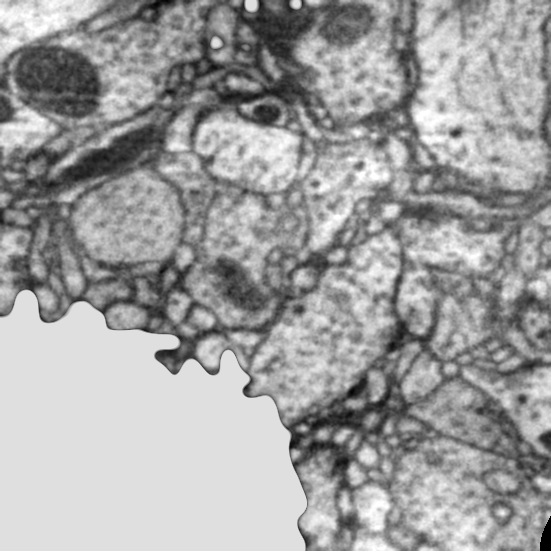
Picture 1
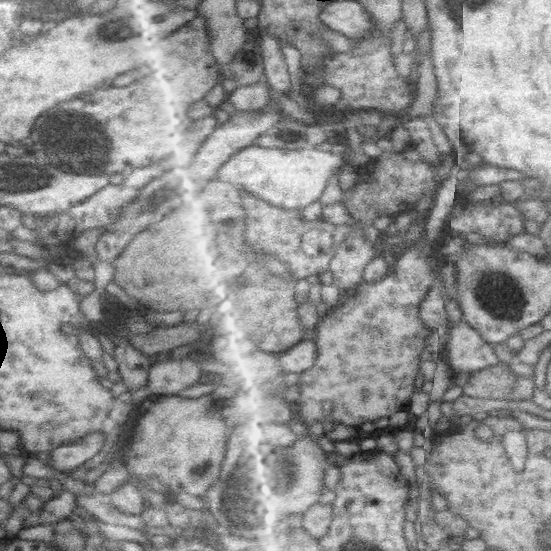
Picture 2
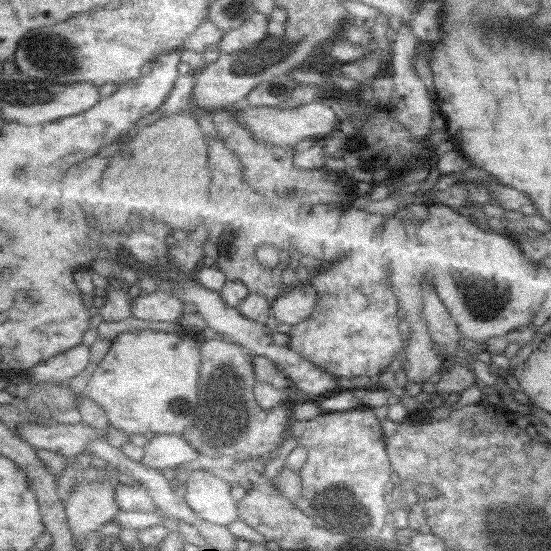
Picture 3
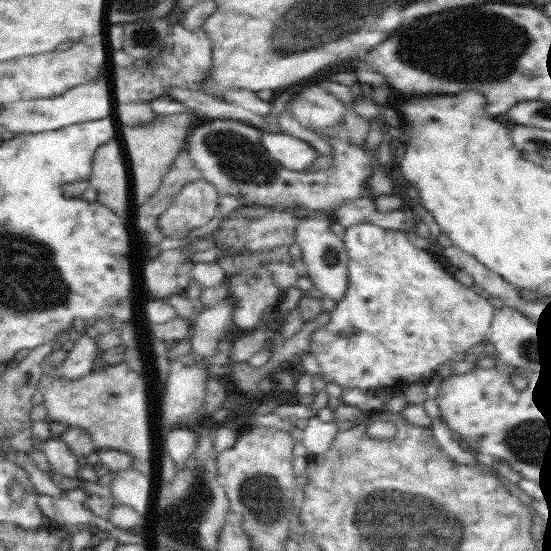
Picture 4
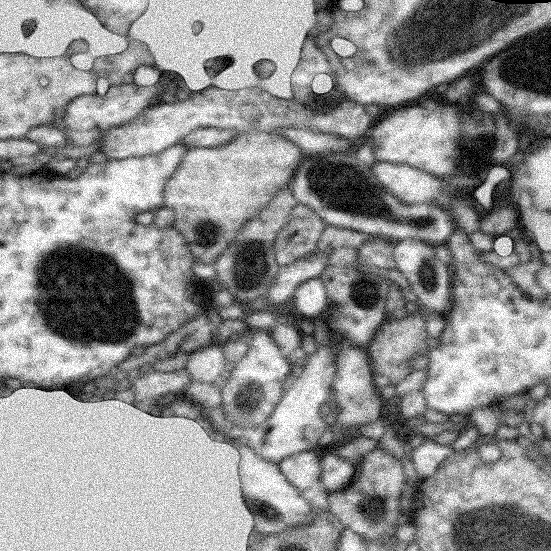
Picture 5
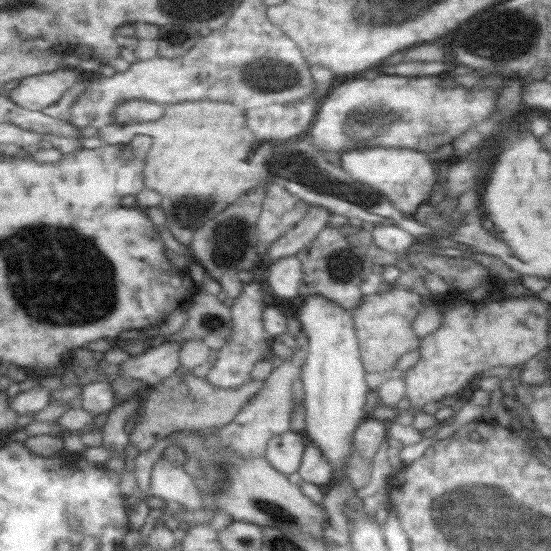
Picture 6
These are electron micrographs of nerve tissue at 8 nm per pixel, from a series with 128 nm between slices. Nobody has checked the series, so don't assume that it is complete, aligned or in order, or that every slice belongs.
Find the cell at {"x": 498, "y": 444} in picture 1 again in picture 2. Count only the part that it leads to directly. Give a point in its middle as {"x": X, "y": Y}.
{"x": 495, "y": 383}

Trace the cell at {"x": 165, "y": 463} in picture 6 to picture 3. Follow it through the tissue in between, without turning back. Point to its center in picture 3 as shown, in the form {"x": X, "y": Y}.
{"x": 209, "y": 496}

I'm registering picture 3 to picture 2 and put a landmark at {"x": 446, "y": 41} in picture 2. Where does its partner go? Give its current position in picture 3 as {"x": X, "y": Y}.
{"x": 439, "y": 5}

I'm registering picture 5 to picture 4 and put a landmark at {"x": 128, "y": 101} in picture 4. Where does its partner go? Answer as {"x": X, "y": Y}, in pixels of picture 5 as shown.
{"x": 230, "y": 128}

